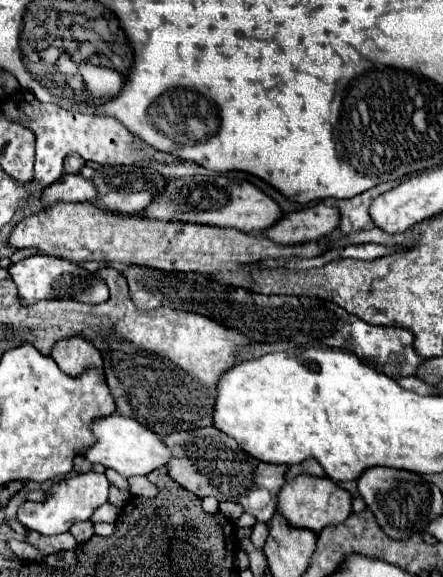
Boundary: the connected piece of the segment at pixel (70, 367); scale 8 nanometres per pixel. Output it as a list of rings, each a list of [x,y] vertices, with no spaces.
[[[80,337],[58,341],[52,349],[52,359],[70,377],[78,377],[88,369],[96,369],[102,375],[100,351]]]

